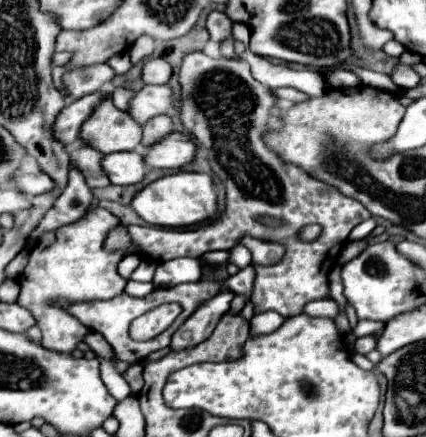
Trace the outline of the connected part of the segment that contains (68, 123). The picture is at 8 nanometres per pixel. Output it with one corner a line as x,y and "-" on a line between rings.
94,92
94,94
88,94
84,98
78,98
78,100
70,102
64,110
60,110
60,114
56,116
56,120
52,124
54,138
58,142
62,142
62,146
70,146
72,142
76,142
78,130
80,130
82,122
90,116
90,112
94,110
94,106
104,96
108,96
108,94
106,92

